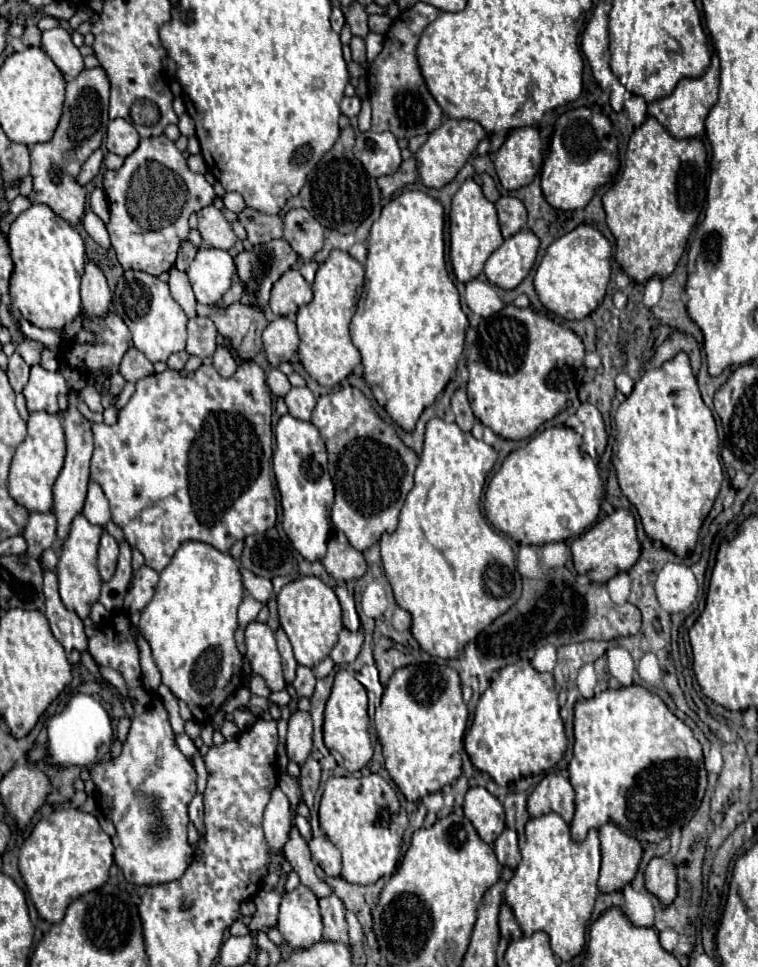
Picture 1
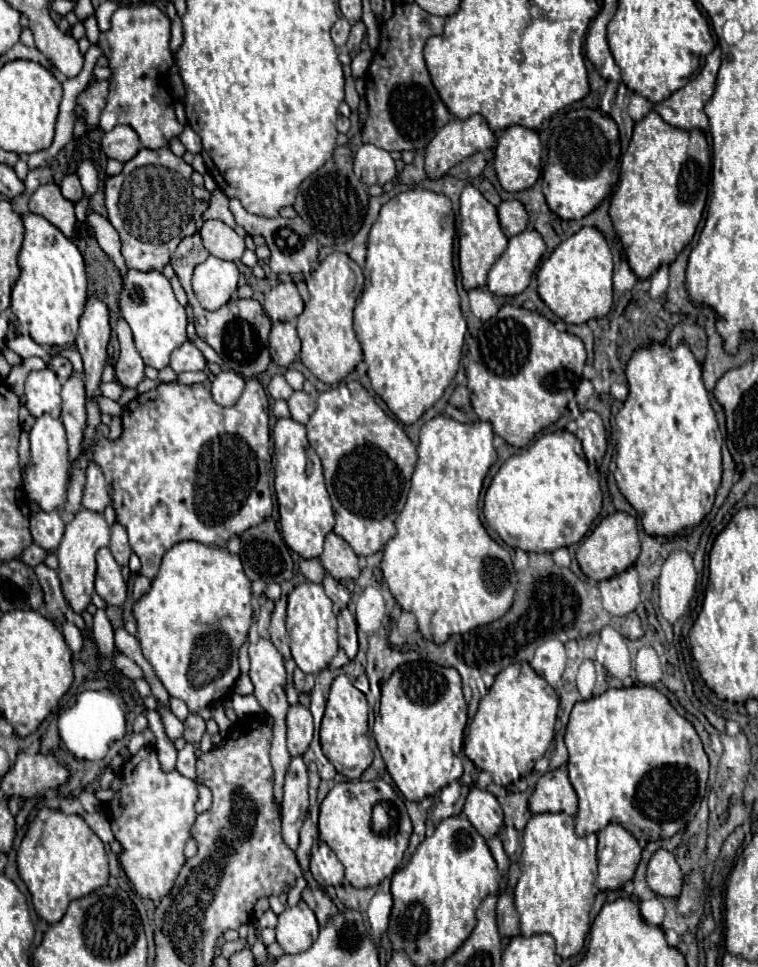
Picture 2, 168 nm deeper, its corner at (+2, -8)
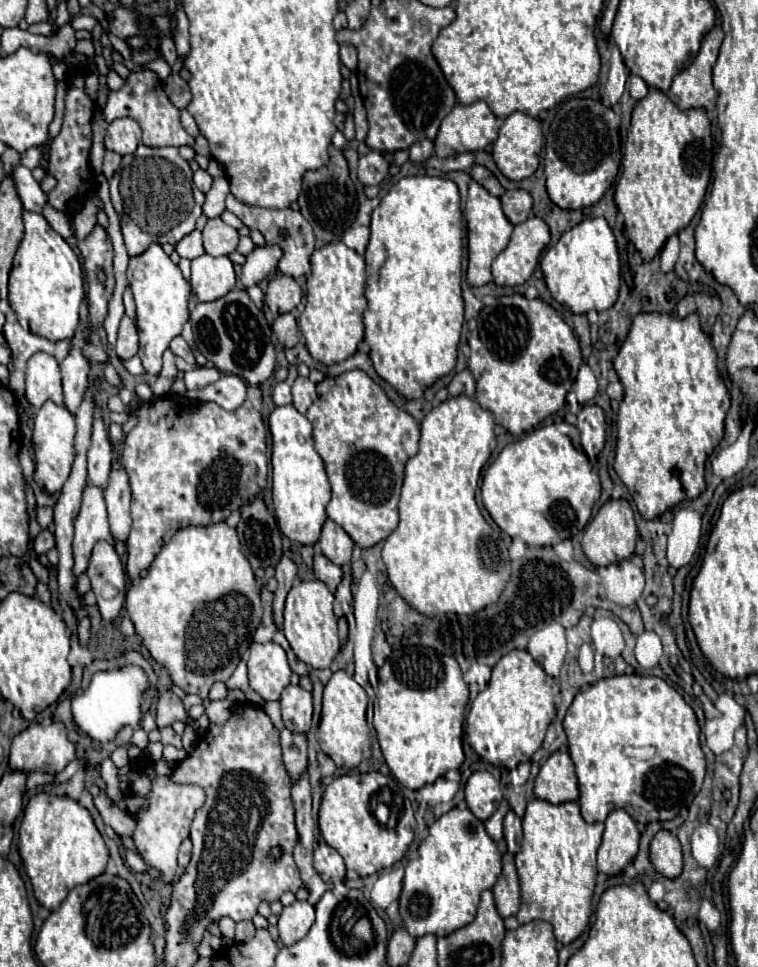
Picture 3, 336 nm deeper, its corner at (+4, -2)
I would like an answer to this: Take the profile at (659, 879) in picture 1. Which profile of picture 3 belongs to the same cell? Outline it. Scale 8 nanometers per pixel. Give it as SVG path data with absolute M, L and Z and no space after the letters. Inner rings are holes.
M659 830L651 842L651 864L665 878L677 878L683 868L681 844L679 840L665 830Z

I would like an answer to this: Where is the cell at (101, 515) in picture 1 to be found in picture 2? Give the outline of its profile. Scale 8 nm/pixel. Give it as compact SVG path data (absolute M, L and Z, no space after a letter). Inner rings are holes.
M91 462L87 468L87 484L85 484L85 494L83 494L83 506L87 510L93 510L93 512L103 512L109 502L111 502L109 484L107 484L101 468L97 468L97 464Z

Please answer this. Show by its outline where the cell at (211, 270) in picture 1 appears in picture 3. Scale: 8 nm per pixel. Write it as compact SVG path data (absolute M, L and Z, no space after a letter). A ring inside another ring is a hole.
M203 254L195 260L191 260L191 286L193 290L197 292L197 298L201 302L213 302L221 296L225 296L233 286L235 286L235 270L233 270L233 262L227 258L227 256L209 256L209 254Z

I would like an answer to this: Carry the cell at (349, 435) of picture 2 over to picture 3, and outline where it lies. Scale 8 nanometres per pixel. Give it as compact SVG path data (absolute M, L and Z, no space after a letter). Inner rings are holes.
M363 370L323 378L317 384L317 400L307 410L307 420L313 424L315 450L325 464L333 490L327 516L337 522L359 548L379 544L397 528L397 502L405 462L417 454L419 424L391 404L383 388Z

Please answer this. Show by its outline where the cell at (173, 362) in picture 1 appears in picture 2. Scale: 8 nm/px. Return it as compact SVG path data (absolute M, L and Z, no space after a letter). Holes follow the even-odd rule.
M183 342L171 354L171 368L177 374L185 372L185 370L199 372L199 370L205 370L205 366L207 366L207 360L203 358L203 354L191 342Z

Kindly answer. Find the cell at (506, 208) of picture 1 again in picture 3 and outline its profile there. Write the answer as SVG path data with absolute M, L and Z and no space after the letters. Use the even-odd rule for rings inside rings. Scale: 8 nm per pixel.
M507 190L501 196L501 204L503 204L503 212L507 220L513 226L525 222L531 214L531 196L525 190Z

